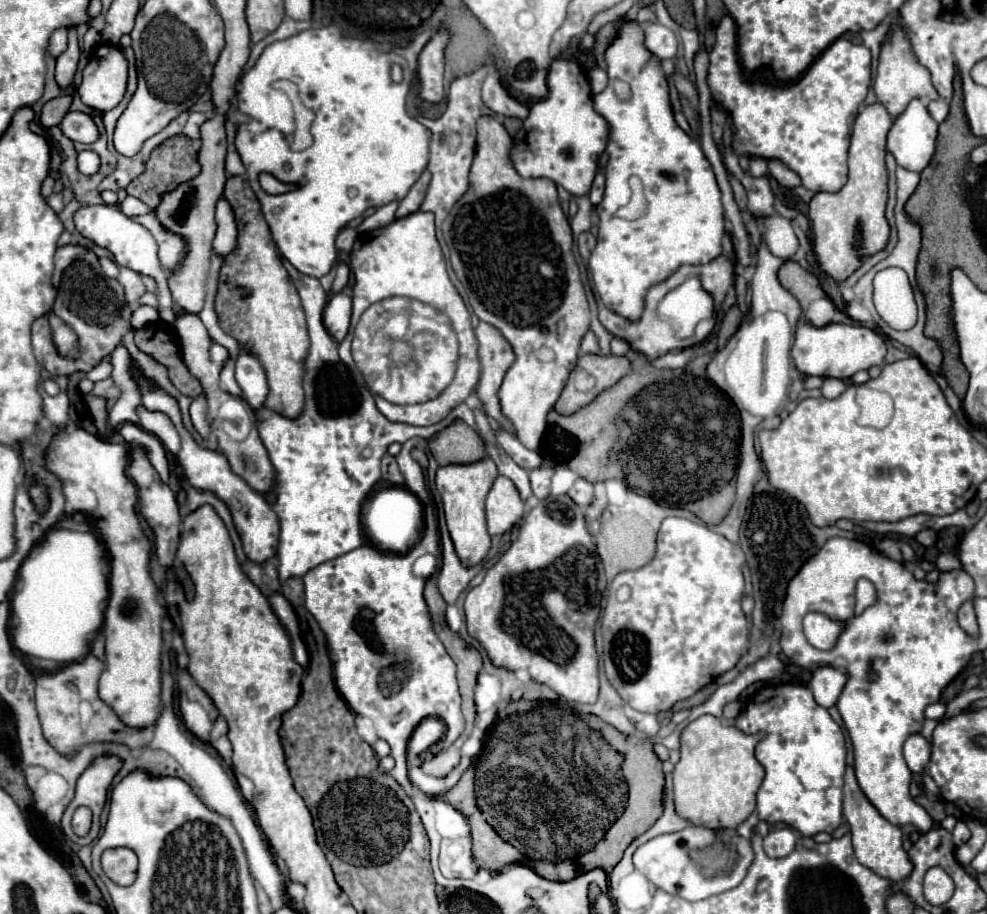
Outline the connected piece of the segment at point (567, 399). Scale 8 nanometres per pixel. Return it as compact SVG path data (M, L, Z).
M587 353L577 359L577 365L555 403L555 409L563 415L575 413L589 405L603 389L613 387L631 371L627 357L617 355L595 355Z

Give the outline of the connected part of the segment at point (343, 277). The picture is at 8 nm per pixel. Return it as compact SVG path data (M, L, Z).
M339 263L337 265L337 275L335 275L335 281L333 281L333 287L331 287L331 293L339 293L349 281L349 267L345 263Z

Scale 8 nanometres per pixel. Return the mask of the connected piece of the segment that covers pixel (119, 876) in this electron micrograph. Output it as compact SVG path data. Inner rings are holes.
M127 847L105 851L101 857L101 865L105 875L121 887L133 883L133 879L137 877L137 855Z

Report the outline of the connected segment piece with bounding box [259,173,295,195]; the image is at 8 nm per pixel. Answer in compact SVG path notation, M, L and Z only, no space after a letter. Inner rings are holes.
M261 173L259 175L259 183L261 183L261 187L267 191L267 193L287 193L289 189L295 189L295 185L287 185L287 183L281 183L281 181L277 181L273 175L269 175L269 173Z

